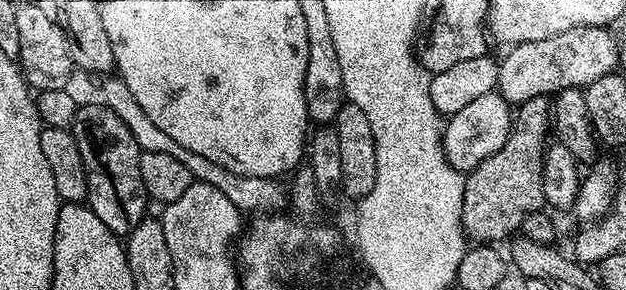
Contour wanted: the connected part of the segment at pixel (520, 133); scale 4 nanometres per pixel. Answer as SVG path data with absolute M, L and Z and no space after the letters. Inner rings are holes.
M538 95L518 104L511 121L511 132L505 137L505 145L501 145L501 149L497 149L493 157L481 161L481 165L474 167L464 178L461 221L463 233L468 240L479 245L499 245L502 239L510 240L522 228L525 217L529 217L529 213L540 210L544 206L543 153L549 143L550 127L551 107L548 96Z

